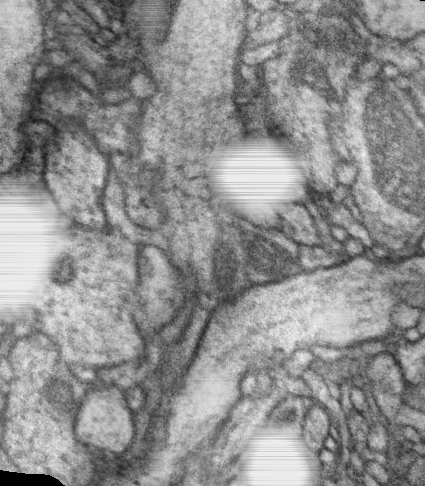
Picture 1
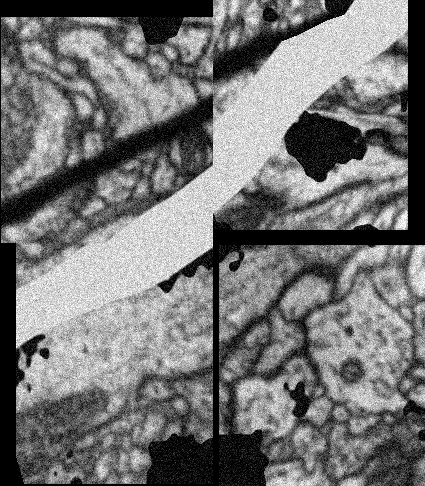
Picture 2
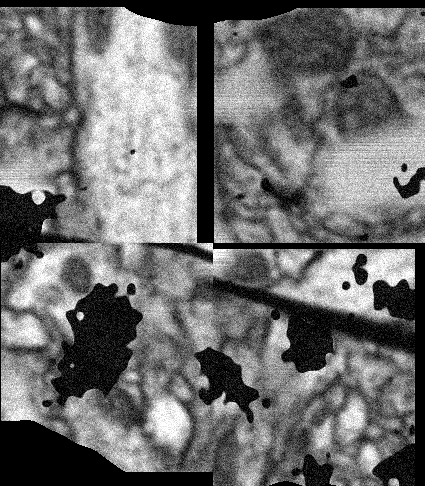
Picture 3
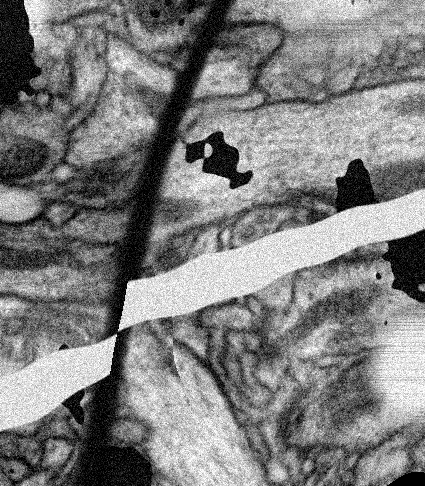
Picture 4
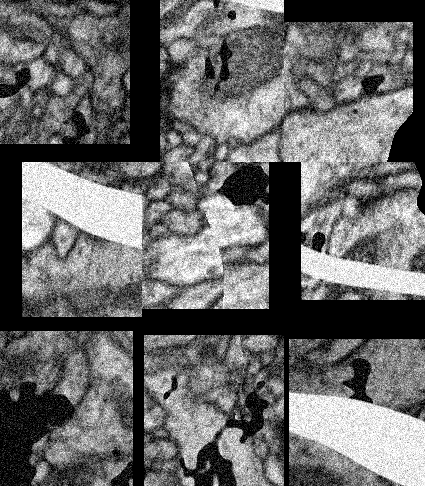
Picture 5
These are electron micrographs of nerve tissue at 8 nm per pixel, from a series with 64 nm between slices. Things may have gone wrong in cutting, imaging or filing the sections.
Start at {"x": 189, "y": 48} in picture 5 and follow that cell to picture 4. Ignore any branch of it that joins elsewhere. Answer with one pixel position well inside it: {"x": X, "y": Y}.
{"x": 299, "y": 370}

